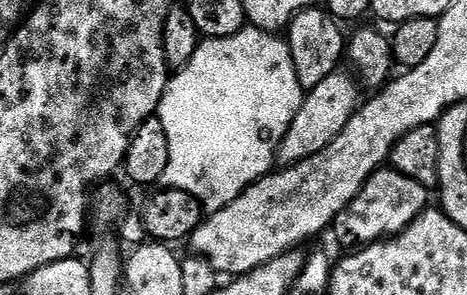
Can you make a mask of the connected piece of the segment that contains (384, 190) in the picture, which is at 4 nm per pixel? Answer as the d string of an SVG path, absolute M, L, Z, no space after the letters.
M384 167L378 169L357 191L357 195L347 204L347 210L336 219L333 234L344 245L344 250L362 249L364 245L372 245L374 241L385 241L395 237L409 223L413 223L429 208L429 190L421 187L409 175L401 175L395 169Z

